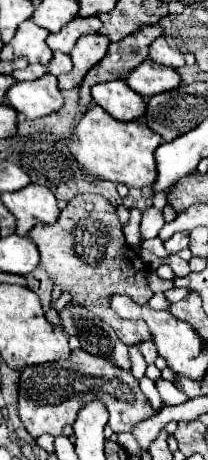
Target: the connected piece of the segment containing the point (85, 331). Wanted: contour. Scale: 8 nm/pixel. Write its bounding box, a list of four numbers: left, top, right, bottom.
[60,303,130,371]

